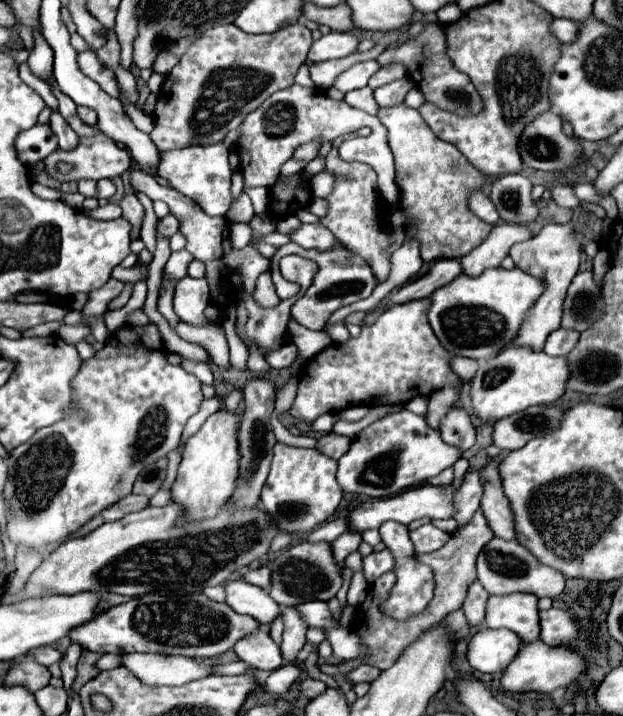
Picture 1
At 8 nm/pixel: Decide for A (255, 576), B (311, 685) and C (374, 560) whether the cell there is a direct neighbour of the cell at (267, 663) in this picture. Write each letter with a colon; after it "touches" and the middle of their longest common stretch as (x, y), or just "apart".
A: apart
B: apart
C: apart

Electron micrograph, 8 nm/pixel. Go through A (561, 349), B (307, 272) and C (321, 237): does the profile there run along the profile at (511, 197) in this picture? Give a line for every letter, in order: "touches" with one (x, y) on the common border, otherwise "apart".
A: apart
B: apart
C: apart

